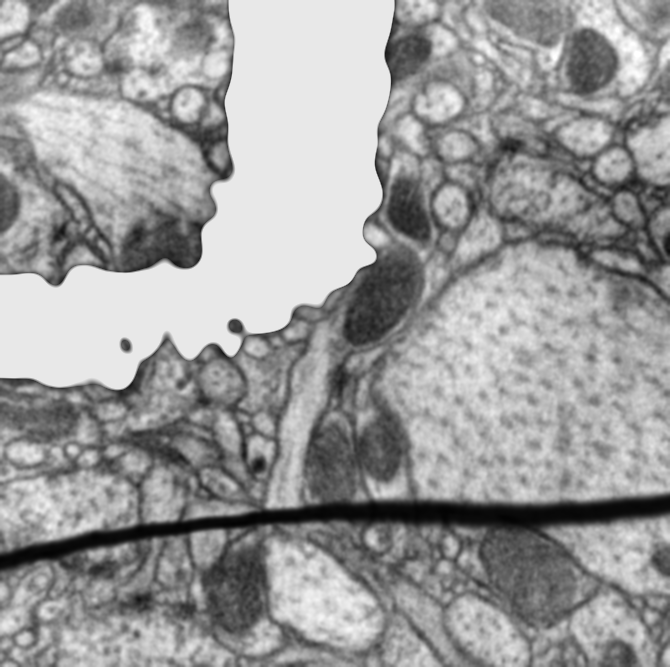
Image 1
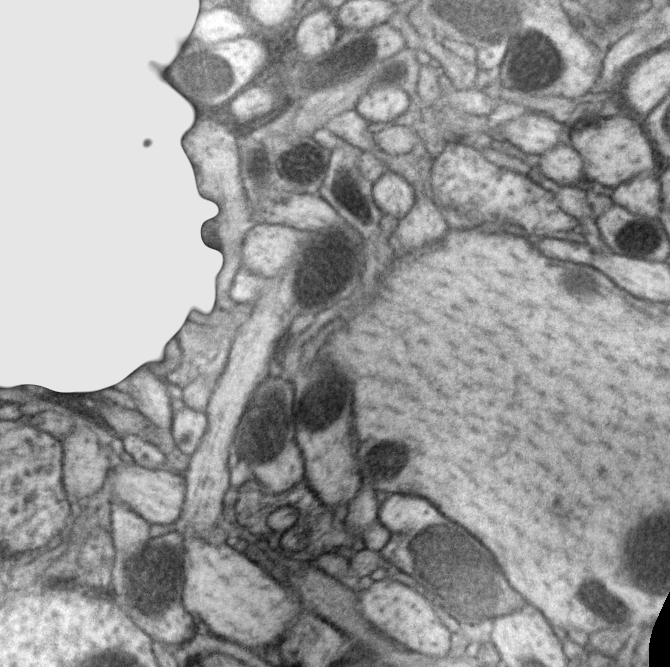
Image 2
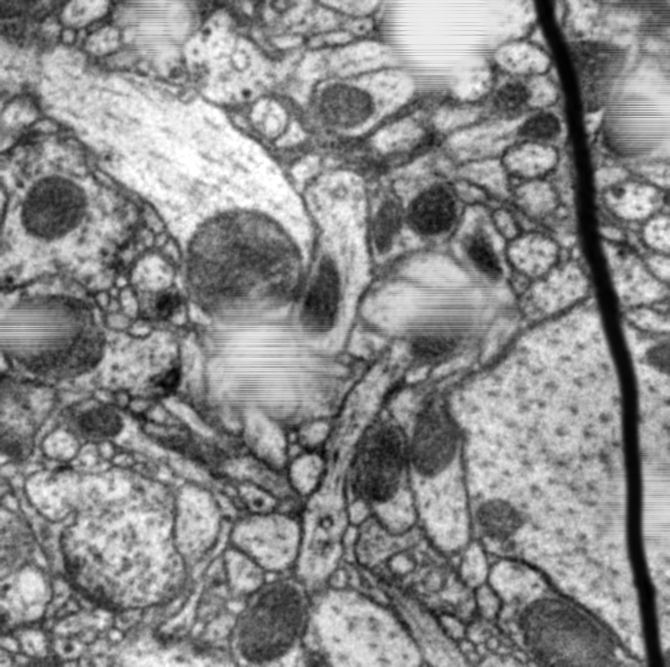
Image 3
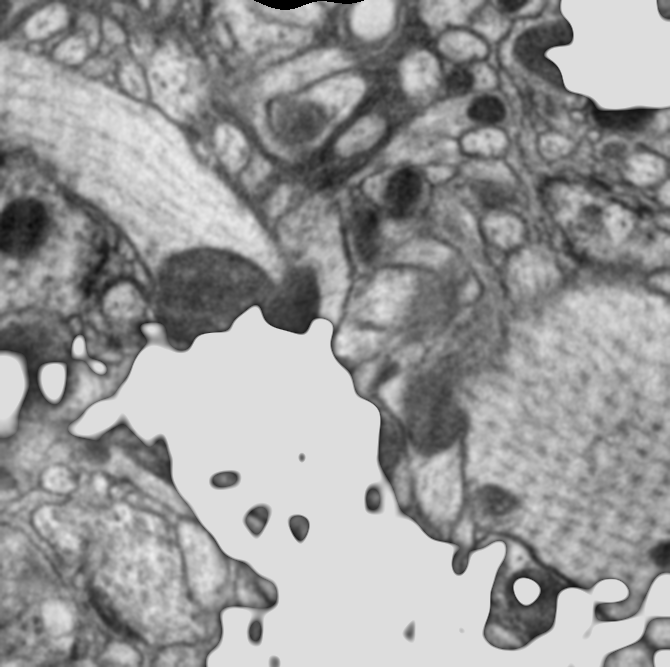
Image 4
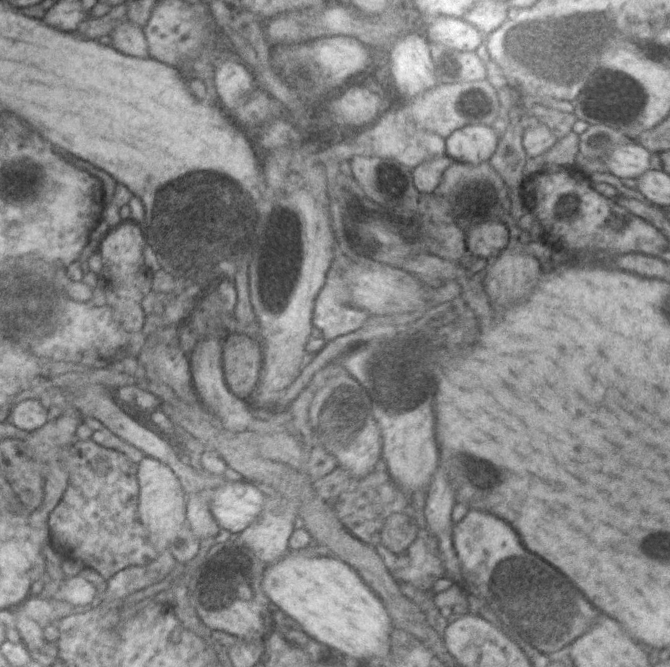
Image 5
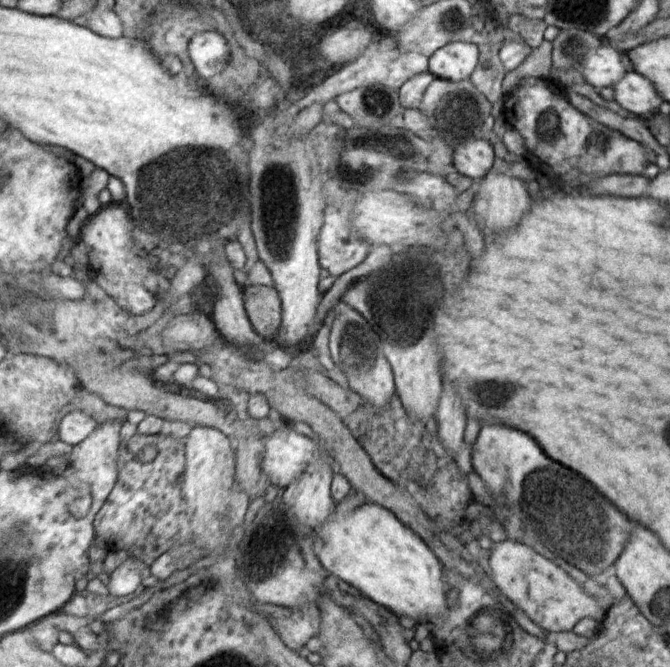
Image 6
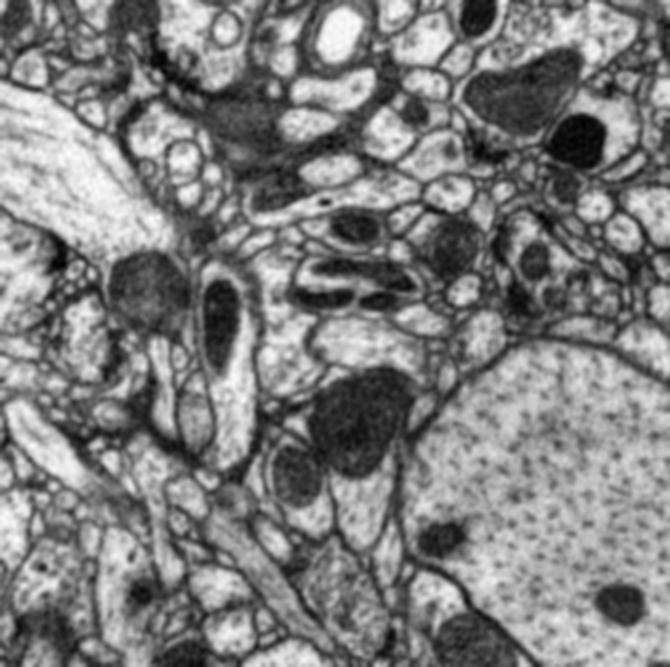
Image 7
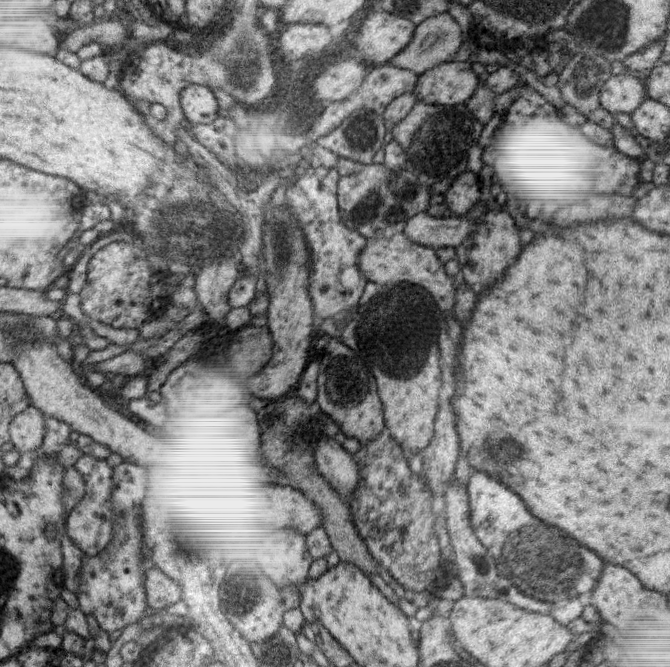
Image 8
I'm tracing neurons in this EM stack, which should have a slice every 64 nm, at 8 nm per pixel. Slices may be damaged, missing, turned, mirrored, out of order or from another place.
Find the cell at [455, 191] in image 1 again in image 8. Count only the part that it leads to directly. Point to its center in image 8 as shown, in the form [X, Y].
[464, 194]

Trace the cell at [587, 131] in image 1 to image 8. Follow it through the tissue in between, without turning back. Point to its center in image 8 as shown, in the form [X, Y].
[622, 94]

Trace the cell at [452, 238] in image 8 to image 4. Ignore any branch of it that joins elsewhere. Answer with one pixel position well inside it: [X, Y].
[431, 254]

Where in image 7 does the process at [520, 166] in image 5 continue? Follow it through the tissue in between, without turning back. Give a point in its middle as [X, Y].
[484, 212]

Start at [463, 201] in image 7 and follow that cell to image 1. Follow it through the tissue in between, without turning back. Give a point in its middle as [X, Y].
[435, 103]

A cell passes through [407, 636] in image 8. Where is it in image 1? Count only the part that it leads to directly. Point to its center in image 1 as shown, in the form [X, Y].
[312, 595]

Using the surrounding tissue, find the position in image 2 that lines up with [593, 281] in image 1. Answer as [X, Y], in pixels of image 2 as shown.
[546, 268]

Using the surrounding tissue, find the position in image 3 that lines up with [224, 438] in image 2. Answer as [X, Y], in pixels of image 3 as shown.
[340, 478]

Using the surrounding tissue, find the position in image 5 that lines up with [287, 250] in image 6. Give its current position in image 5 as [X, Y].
[280, 302]

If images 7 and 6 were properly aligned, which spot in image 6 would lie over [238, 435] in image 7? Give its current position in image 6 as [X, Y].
[304, 312]

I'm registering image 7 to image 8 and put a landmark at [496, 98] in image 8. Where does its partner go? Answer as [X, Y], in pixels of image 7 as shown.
[493, 210]

